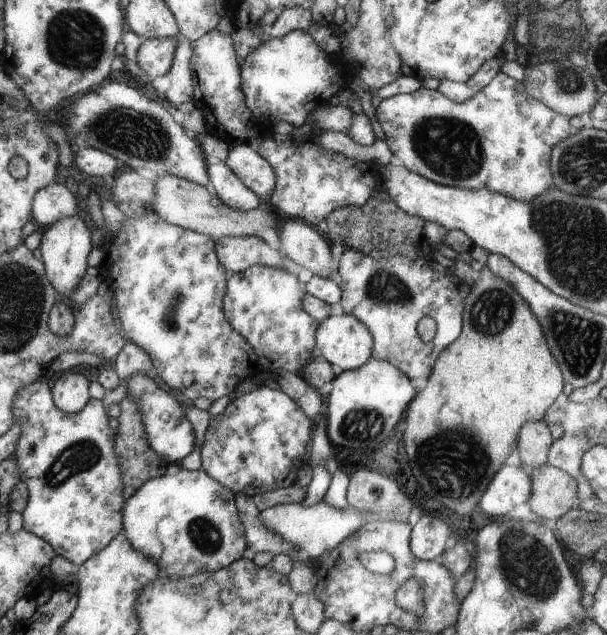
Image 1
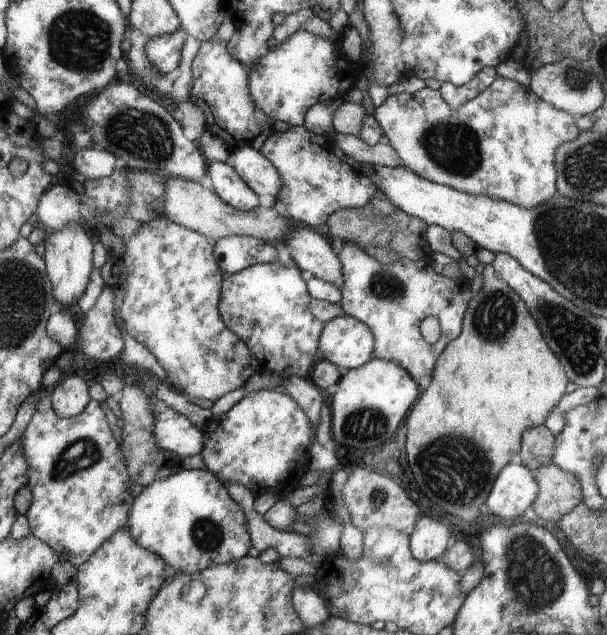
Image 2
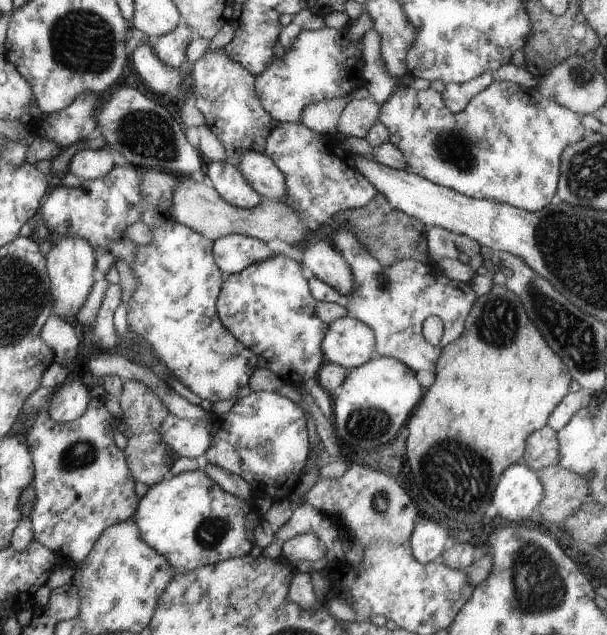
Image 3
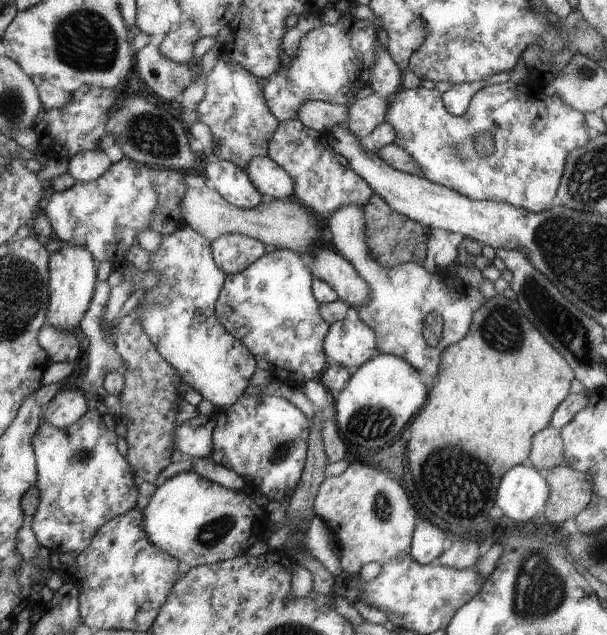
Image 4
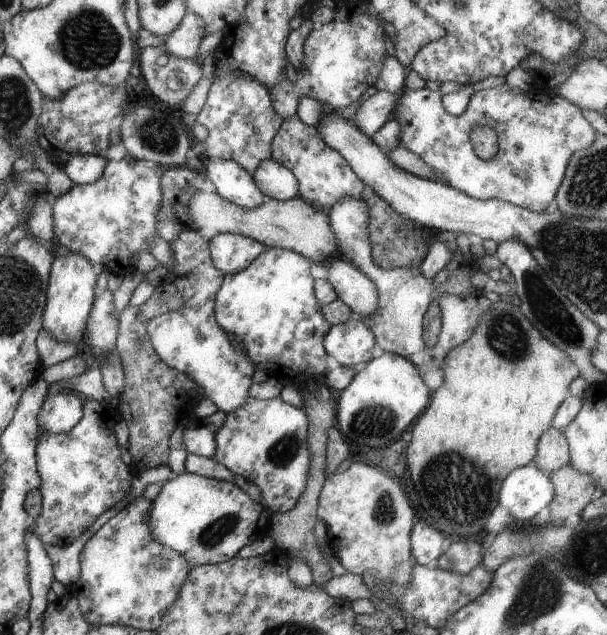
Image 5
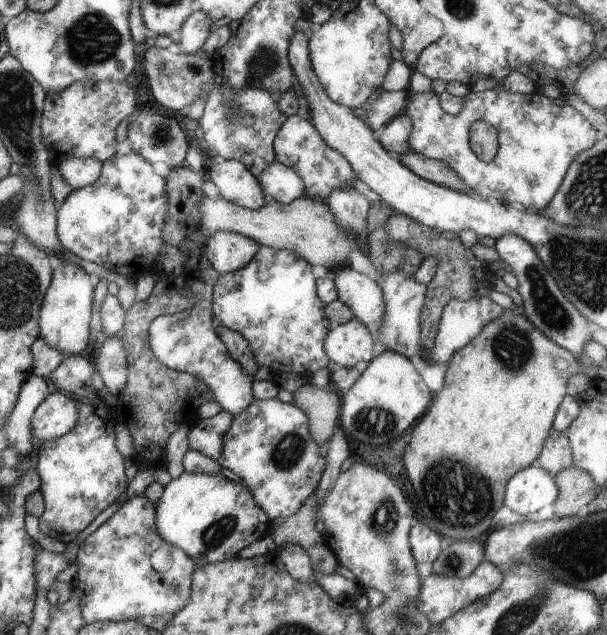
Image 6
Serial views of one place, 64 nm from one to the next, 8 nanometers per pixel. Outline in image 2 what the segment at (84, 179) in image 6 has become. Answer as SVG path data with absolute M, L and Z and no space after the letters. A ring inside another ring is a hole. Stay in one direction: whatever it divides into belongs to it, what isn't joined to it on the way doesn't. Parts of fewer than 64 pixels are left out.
M96 146L76 152L70 159L73 167L86 179L106 178L116 168L116 156Z

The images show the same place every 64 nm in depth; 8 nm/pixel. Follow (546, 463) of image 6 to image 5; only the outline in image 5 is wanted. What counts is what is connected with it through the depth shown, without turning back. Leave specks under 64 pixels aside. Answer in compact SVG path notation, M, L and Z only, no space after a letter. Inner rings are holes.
M548 428L538 440L538 452L534 456L534 464L548 474L565 466L571 466L571 459L572 454L565 433L561 429Z

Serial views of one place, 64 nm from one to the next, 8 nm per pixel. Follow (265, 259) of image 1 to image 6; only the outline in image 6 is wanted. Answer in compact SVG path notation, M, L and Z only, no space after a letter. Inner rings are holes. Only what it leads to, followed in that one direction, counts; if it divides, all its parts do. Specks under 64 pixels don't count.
M218 231L204 242L204 255L218 274L241 270L260 250L261 246L236 232Z

